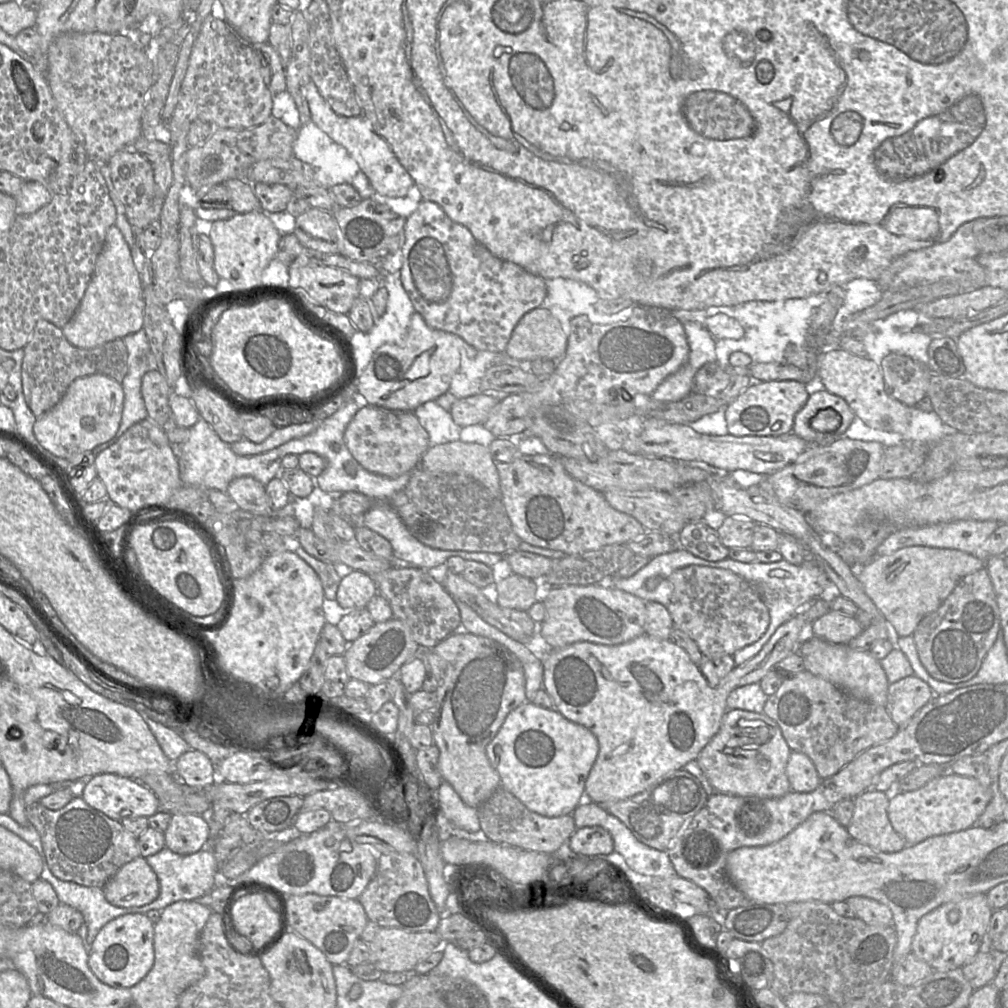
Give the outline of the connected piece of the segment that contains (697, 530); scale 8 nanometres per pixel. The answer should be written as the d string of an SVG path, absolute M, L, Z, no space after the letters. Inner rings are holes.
M703 521L688 522L679 532L683 549L696 557L708 561L721 561L728 558L729 549L718 537L717 531Z

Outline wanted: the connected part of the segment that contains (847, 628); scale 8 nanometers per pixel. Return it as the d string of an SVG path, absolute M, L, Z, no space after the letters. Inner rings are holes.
M829 610L812 623L810 631L829 643L847 645L862 632L862 627L855 617Z

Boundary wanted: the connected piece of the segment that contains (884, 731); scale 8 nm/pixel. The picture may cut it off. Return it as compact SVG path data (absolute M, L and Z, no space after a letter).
M806 670L784 679L779 689L767 699L763 713L778 724L791 751L803 753L810 758L822 780L835 775L868 748L891 739L900 728L891 719L886 706L851 697Z

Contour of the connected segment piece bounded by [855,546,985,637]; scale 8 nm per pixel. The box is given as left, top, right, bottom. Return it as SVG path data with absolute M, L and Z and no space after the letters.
M911 546L901 548L890 555L874 557L861 568L861 573L855 576L889 624L893 634L903 637L912 635L919 622L941 606L963 577L983 567L984 561L961 550Z

